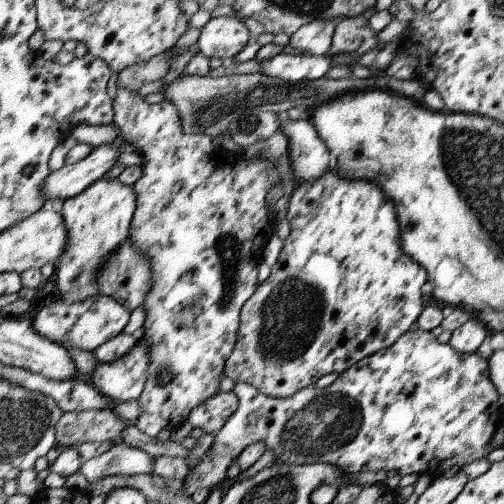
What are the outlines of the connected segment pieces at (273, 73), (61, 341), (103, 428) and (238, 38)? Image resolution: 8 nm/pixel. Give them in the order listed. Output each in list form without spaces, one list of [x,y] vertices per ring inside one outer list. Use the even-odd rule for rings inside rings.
[[[278,53],[271,59],[258,61],[258,73],[286,82],[310,82],[327,75],[330,69],[328,56],[299,56],[298,54]]]
[[[96,295],[74,304],[64,301],[54,302],[42,307],[31,321],[34,330],[46,340],[55,342],[64,349],[74,348],[93,353],[98,346],[122,333],[128,320],[130,320],[130,310],[124,304],[116,302],[112,297]]]
[[[111,409],[68,411],[56,424],[55,444],[58,449],[65,449],[86,442],[104,443],[118,438],[129,424],[134,422],[124,422]]]
[[[239,15],[211,18],[201,28],[202,32],[197,40],[198,50],[209,59],[232,60],[250,42],[244,22]]]

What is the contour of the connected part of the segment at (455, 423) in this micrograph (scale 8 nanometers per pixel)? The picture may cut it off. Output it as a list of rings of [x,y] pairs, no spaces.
[[[417,330],[406,332],[402,334],[392,346],[379,350],[378,352],[362,358],[351,366],[346,372],[334,380],[329,386],[318,388],[315,386],[308,386],[302,390],[288,396],[288,398],[276,398],[269,397],[261,392],[258,392],[254,386],[250,384],[244,384],[237,382],[234,386],[234,394],[238,398],[238,410],[228,418],[226,424],[215,433],[215,439],[212,443],[211,449],[202,457],[198,462],[198,465],[191,472],[188,472],[188,476],[183,479],[182,488],[176,492],[180,496],[192,497],[196,490],[202,490],[202,488],[208,488],[210,490],[219,485],[225,486],[227,482],[226,472],[229,466],[238,460],[238,456],[244,452],[244,448],[256,444],[256,442],[264,442],[266,444],[266,450],[272,450],[274,452],[274,461],[278,464],[296,464],[296,466],[308,466],[308,464],[332,464],[332,466],[338,466],[344,474],[354,474],[361,470],[384,470],[390,472],[394,469],[401,476],[409,474],[429,474],[435,478],[438,475],[442,475],[448,468],[458,467],[461,468],[474,462],[474,460],[480,460],[480,458],[486,458],[488,454],[496,450],[491,447],[491,441],[496,434],[499,425],[502,423],[503,412],[496,402],[498,402],[499,392],[496,390],[494,384],[489,379],[488,370],[488,359],[482,358],[476,351],[474,354],[459,353],[456,352],[449,343],[440,343],[438,339],[432,335],[430,331]]]

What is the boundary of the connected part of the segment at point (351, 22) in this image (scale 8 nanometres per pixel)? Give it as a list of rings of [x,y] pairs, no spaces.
[[[348,16],[334,29],[329,54],[352,52],[362,56],[378,46],[377,34],[370,28],[369,20],[360,16]]]

